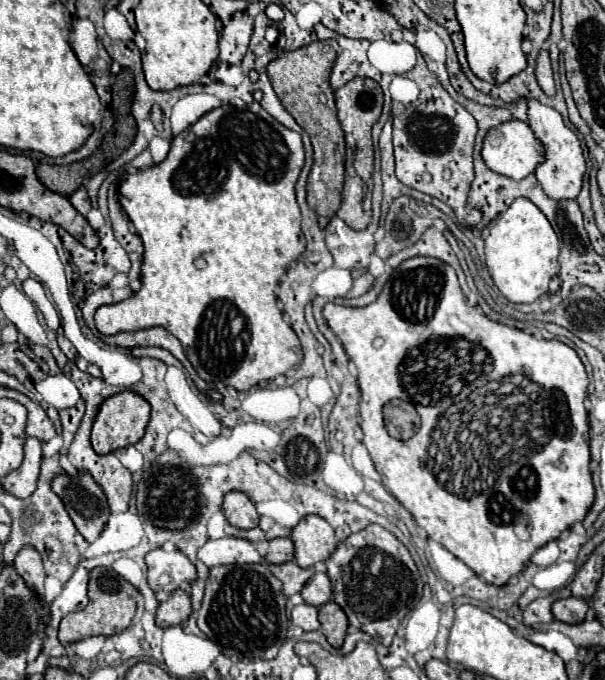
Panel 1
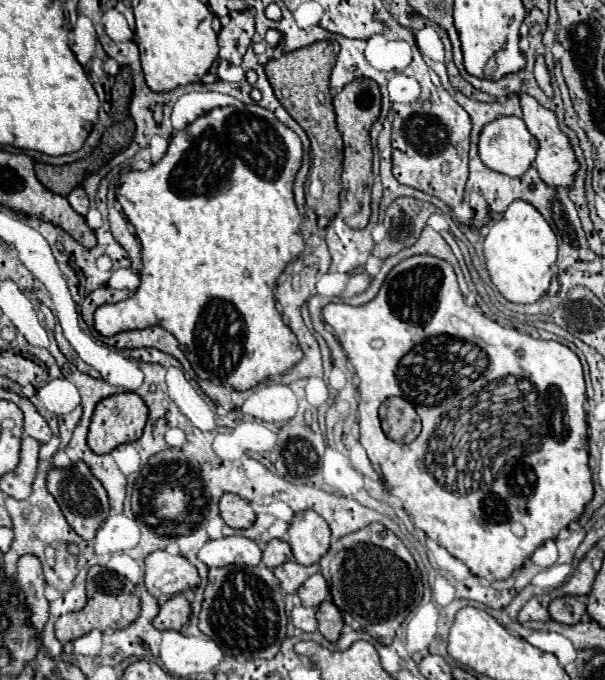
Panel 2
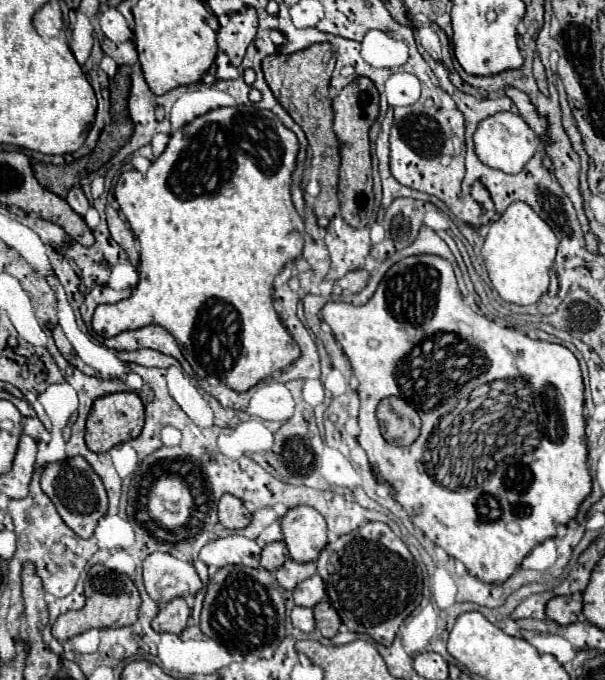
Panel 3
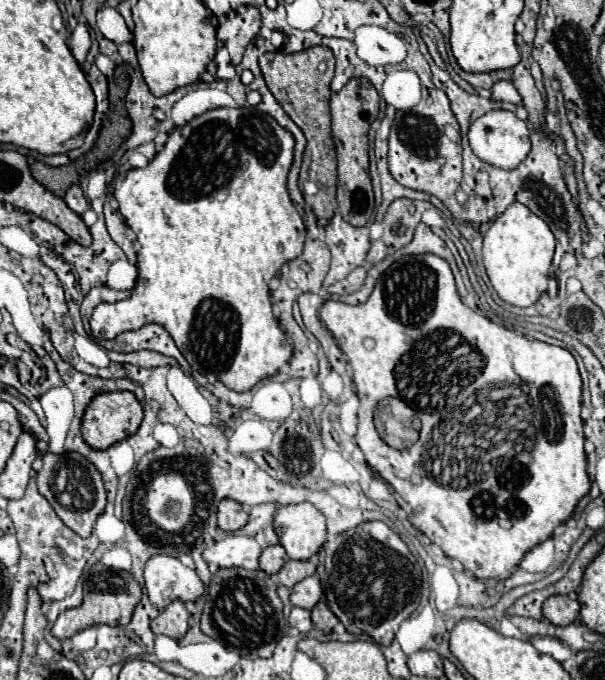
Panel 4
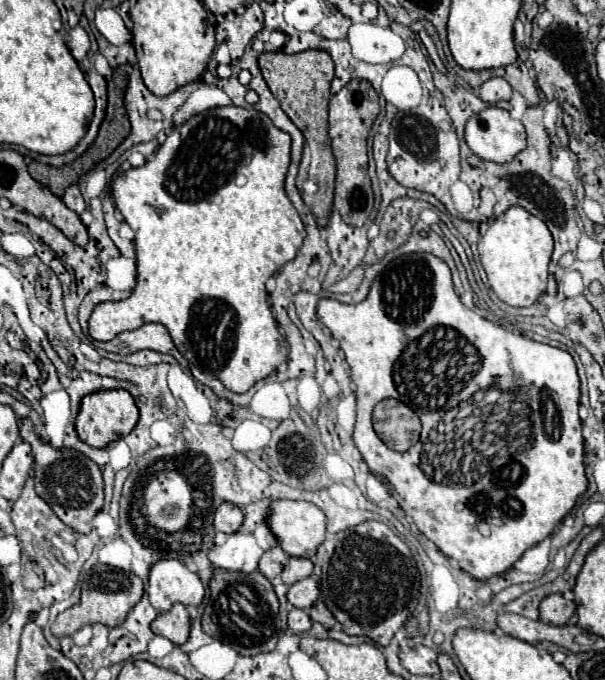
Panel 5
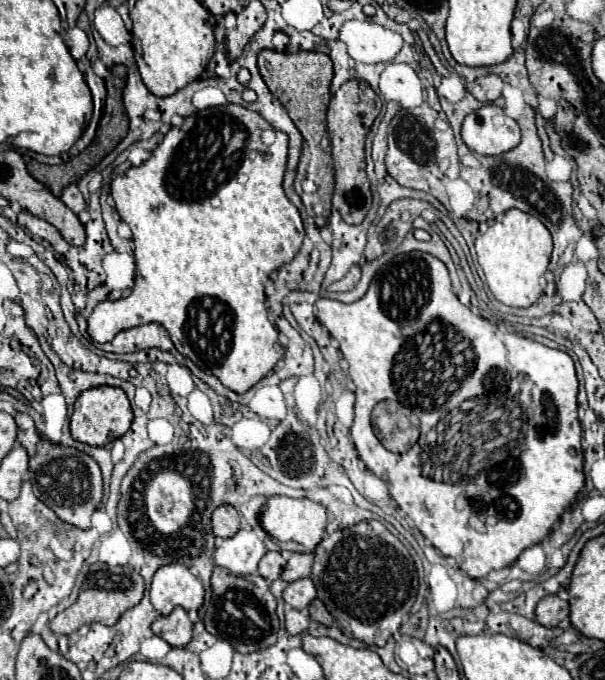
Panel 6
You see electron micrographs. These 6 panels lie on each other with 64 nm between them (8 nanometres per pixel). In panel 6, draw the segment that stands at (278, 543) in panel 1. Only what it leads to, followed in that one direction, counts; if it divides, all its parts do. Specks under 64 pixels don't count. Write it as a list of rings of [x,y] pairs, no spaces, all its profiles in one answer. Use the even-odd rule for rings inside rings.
[[[266,552],[264,558],[260,560],[260,566],[258,566],[258,572],[262,578],[266,578],[268,582],[274,582],[280,578],[282,574],[282,568],[284,568],[284,556],[280,552]]]

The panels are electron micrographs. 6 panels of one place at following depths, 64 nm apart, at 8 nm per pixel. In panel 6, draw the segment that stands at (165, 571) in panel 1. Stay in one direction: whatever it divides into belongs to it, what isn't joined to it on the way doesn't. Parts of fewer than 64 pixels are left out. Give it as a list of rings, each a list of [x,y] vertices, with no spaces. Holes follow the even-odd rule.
[[[168,564],[154,574],[150,600],[162,616],[168,616],[176,606],[198,610],[204,604],[204,586],[186,566]]]

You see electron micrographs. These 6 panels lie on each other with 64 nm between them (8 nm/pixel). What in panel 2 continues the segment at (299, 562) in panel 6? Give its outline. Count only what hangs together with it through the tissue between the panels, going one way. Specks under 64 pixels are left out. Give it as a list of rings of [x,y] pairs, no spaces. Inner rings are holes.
[[[288,560],[288,562],[284,562],[282,566],[274,568],[274,576],[280,580],[282,590],[288,592],[288,594],[296,592],[296,588],[298,588],[306,578],[310,578],[310,576],[316,574],[316,572],[318,572],[318,564],[302,566],[302,564],[292,562],[292,560]]]

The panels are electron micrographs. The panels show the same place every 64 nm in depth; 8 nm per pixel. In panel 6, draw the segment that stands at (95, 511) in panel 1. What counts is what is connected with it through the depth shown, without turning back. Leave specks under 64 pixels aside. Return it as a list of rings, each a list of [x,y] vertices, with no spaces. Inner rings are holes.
[[[18,412],[14,420],[18,424],[18,444],[26,448],[30,458],[30,482],[36,498],[54,510],[60,520],[84,530],[90,528],[90,516],[102,500],[102,474],[98,462],[76,448],[48,442],[48,438],[36,430],[34,420],[28,414]]]

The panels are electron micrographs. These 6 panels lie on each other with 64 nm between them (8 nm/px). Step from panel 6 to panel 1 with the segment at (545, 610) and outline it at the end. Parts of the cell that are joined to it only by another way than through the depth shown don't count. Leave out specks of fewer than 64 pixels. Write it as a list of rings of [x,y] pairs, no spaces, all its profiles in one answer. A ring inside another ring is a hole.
[[[574,596],[556,600],[552,604],[554,618],[566,624],[580,624],[586,618],[586,612],[588,612],[588,602],[582,598],[574,598]]]

